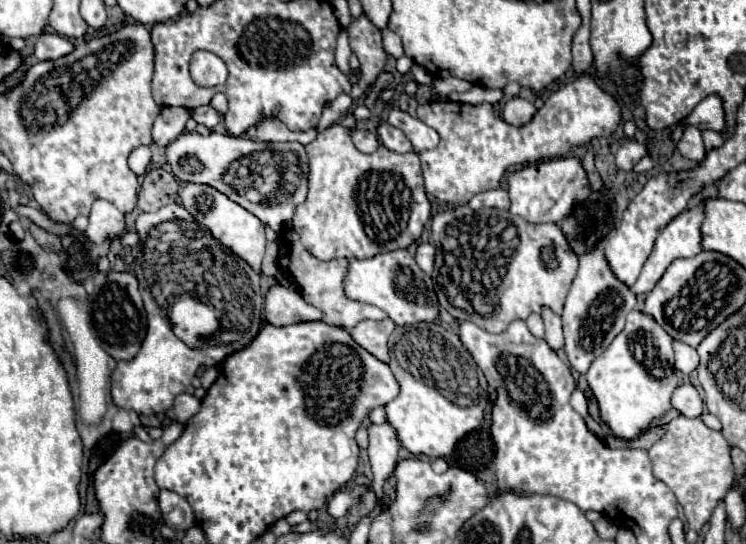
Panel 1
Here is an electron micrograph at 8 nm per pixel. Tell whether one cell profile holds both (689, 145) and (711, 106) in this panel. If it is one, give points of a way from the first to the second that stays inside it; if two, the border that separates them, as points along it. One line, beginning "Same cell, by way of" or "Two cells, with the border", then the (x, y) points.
Two cells, with the border (677, 144), (680, 142), (680, 139), (684, 134), (684, 129), (687, 129), (689, 126), (696, 126), (701, 132)

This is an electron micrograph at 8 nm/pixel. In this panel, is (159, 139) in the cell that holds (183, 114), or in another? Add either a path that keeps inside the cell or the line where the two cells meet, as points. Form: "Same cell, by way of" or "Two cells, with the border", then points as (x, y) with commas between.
Same cell, by way of (172, 129)

